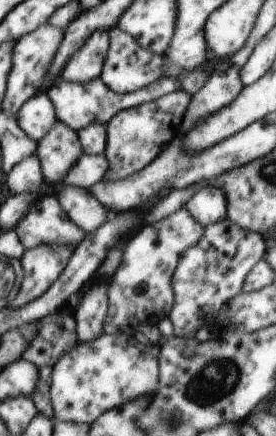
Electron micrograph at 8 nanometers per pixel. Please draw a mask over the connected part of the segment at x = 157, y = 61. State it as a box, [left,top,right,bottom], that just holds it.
[99,25,166,95]

